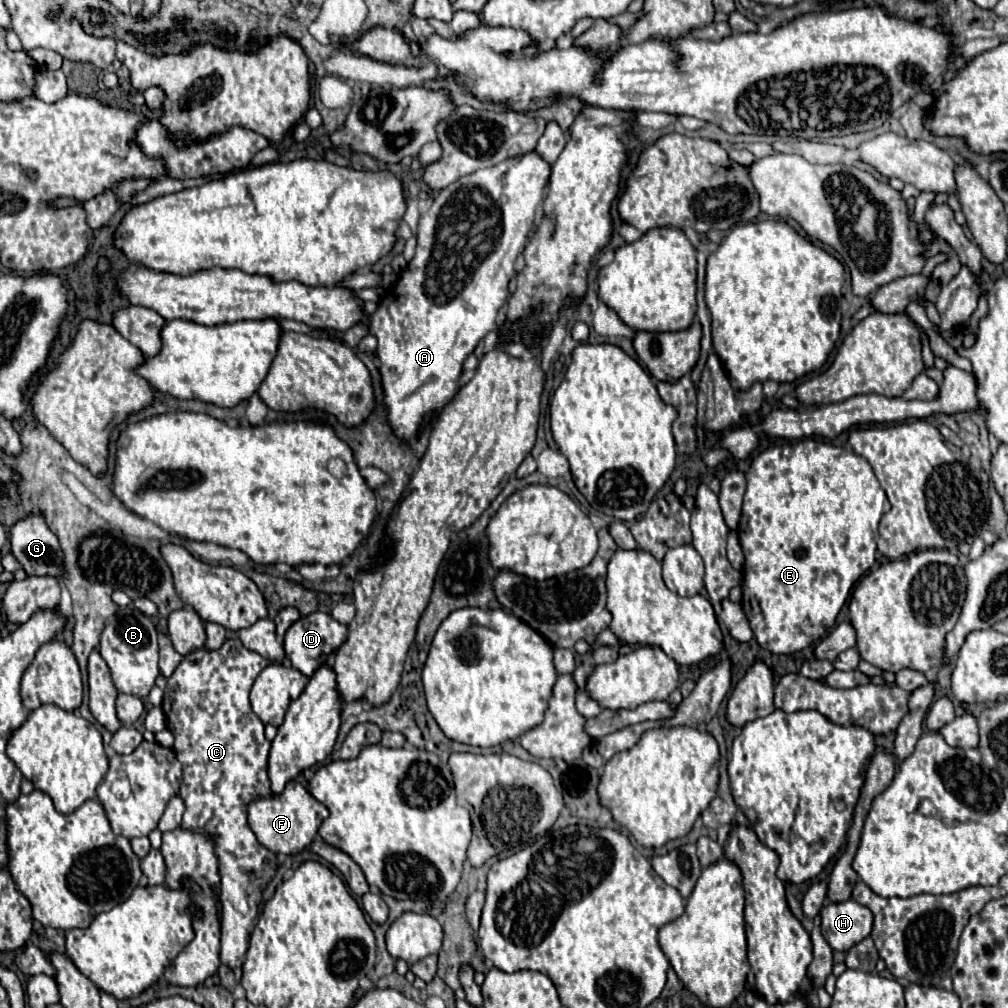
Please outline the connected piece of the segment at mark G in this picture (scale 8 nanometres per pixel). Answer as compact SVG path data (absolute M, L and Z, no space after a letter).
M32 516L18 522L10 530L10 546L26 576L66 576L60 542L48 530L42 516Z

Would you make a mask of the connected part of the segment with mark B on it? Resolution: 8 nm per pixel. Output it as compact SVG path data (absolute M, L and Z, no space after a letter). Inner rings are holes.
M130 606L120 608L106 622L100 634L100 654L112 672L112 680L118 692L136 694L140 698L148 696L148 692L154 686L154 680L160 674L158 672L158 632L148 616L144 616L140 610Z

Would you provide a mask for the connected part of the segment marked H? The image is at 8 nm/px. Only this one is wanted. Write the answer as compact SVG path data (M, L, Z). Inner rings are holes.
M854 900L826 904L820 910L820 918L824 940L840 952L870 936L872 930L872 912Z

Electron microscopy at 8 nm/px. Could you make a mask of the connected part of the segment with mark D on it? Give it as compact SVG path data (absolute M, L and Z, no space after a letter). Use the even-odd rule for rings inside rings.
M312 612L308 616L302 616L300 620L296 620L286 636L284 636L284 650L286 650L286 658L292 662L292 666L296 670L300 670L304 676L312 676L314 670L324 664L328 660L328 656L346 640L346 626L336 622L330 614L324 612Z

